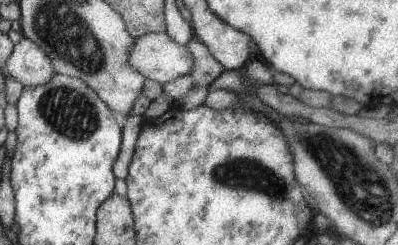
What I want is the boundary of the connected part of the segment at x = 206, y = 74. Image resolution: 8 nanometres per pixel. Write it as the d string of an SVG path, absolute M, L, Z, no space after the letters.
M197 37L191 38L186 46L194 57L194 69L190 73L194 79L194 86L185 97L182 97L175 104L183 109L190 110L204 103L204 99L209 93L210 83L224 72L224 67Z

